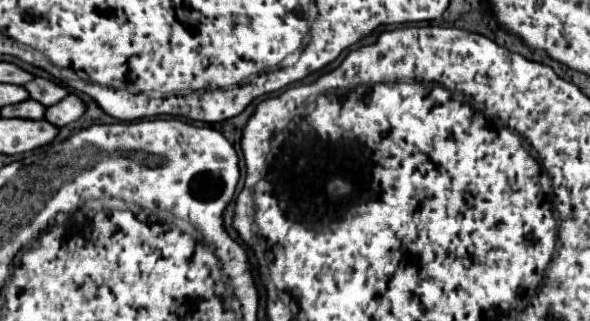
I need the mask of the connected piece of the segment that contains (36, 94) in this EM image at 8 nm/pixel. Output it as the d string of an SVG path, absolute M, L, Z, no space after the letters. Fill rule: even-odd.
M35 78L35 80L27 82L23 88L29 92L29 98L31 100L37 100L43 106L51 106L51 104L55 104L61 98L67 96L67 90L65 88L57 86L51 80L45 80L45 78Z

